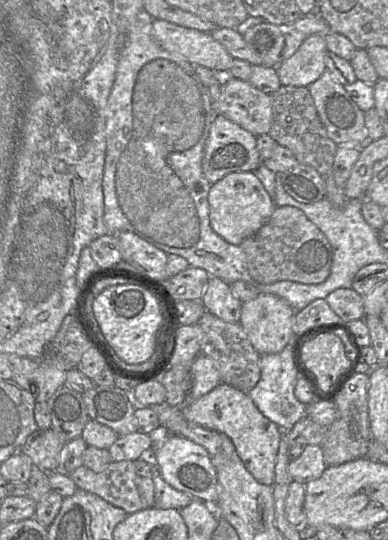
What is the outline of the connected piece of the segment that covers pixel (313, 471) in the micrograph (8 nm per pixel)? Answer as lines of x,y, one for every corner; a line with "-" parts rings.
306,445
302,454
289,461
287,471
293,481
308,482
319,478
328,467
320,445

